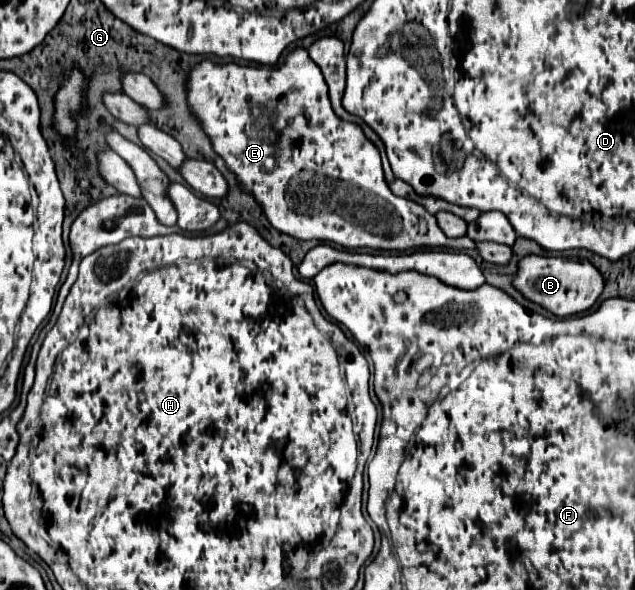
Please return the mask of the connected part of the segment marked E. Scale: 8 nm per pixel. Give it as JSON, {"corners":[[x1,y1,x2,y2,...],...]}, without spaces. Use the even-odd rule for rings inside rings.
{"corners":[[294,48,280,66,272,68,202,60,186,78,186,94,188,106,210,138,214,152,218,152,226,168,236,174,242,192,252,194,262,206,268,222,276,230,296,240,326,240,350,250,414,250,420,246,474,250,474,242,468,236,448,238,426,208,390,192,378,148,366,138,358,124,346,122,334,114,324,76,304,48],[260,116,272,116,270,126,262,124]]}

